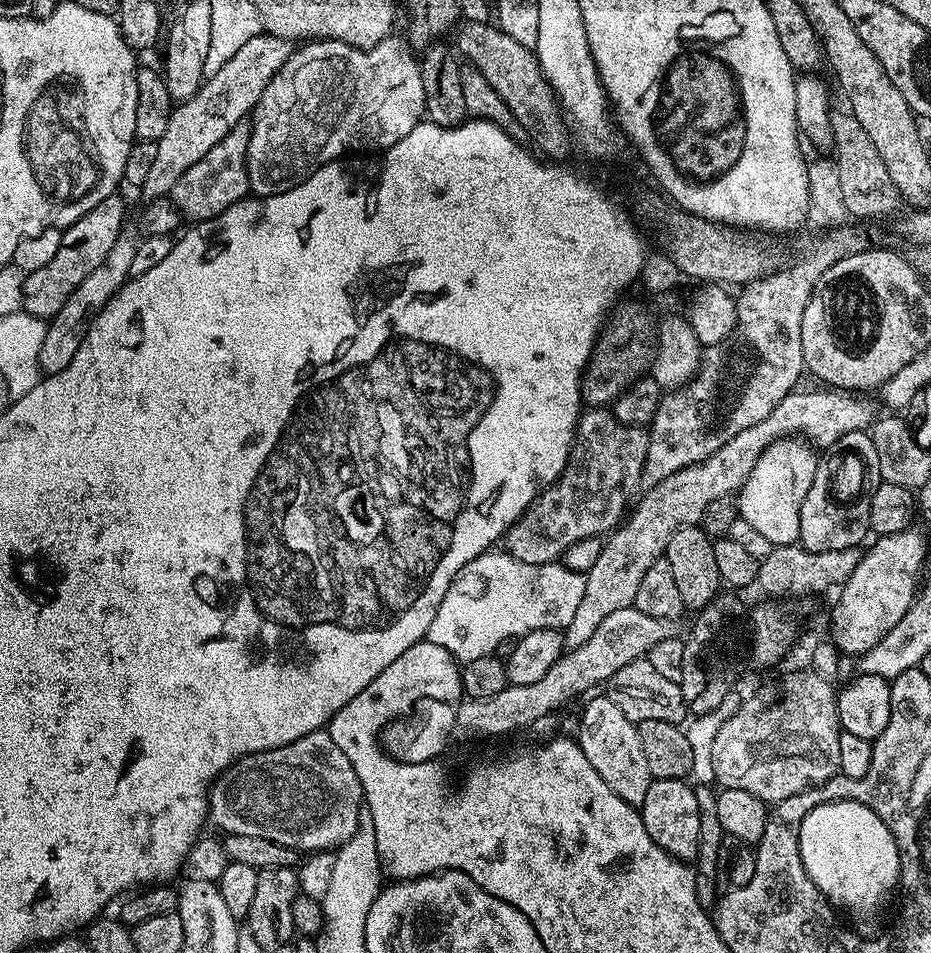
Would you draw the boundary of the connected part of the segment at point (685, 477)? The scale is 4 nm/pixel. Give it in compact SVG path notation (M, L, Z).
M843 390L800 391L789 392L778 406L774 406L774 410L770 410L767 418L750 426L750 430L742 430L738 438L726 442L726 446L710 454L710 458L694 466L686 466L666 479L653 483L649 487L652 489L644 497L639 497L640 505L636 509L633 507L627 519L601 543L598 562L590 566L584 577L586 590L582 594L582 602L578 602L578 611L574 613L574 618L570 618L567 628L588 630L588 633L594 634L606 614L633 607L642 577L650 566L654 566L656 560L667 553L668 543L677 528L699 525L710 502L723 495L739 493L750 478L750 470L754 470L758 458L762 458L762 454L774 441L803 434L805 437L813 436L808 438L817 445L820 443L821 446L827 446L835 444L838 438L842 438L842 434L865 431L873 423L872 408L863 404L859 395Z

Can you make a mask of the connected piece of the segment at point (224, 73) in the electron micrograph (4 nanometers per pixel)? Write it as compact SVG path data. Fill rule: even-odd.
M261 34L250 38L250 42L244 43L238 54L224 63L218 74L207 77L192 97L173 107L166 134L155 141L155 159L142 187L145 201L151 202L172 193L178 178L182 178L182 174L186 174L194 162L206 158L209 150L214 150L214 146L218 146L218 142L222 142L222 138L226 138L226 134L230 134L236 124L251 117L252 109L262 98L262 90L270 86L270 78L282 70L293 51L293 41L277 36Z

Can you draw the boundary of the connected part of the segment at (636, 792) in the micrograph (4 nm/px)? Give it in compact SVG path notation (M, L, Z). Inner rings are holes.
M596 694L592 701L584 708L580 716L580 736L578 743L582 754L598 770L598 778L618 794L626 803L638 806L646 802L646 790L650 790L653 777L650 774L650 766L646 766L646 754L642 750L642 738L640 729L614 702L610 702L607 694Z

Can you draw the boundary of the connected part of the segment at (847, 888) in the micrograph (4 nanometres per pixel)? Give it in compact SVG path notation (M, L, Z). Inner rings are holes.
M835 800L829 804L819 804L817 808L810 810L810 814L806 814L806 818L800 823L800 857L802 858L802 866L806 870L806 874L810 874L814 886L818 886L818 890L828 899L829 904L840 910L845 908L848 912L876 912L880 908L880 903L892 891L897 891L900 883L900 851L894 842L894 834L890 834L886 822L882 822L882 818L878 818L878 814L874 814L874 810L853 800Z

